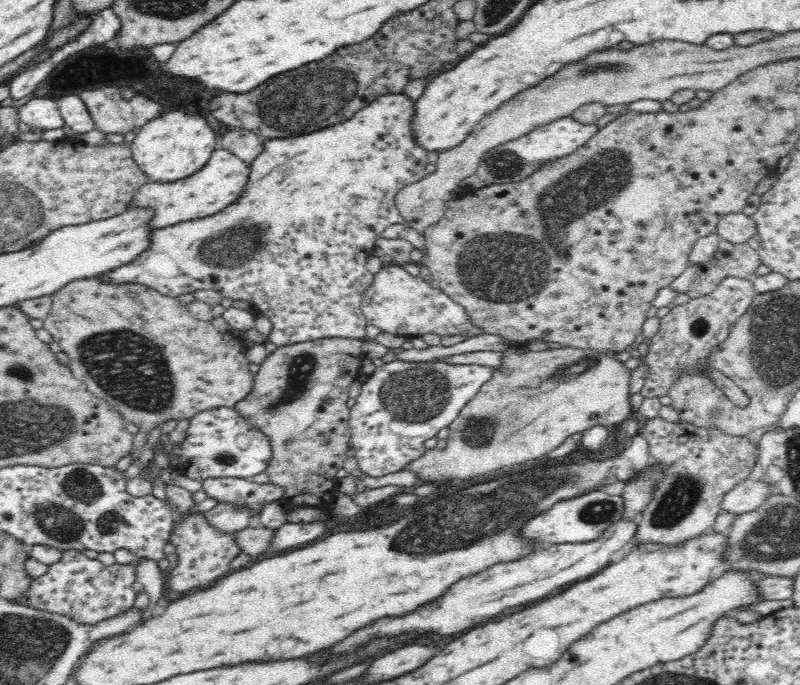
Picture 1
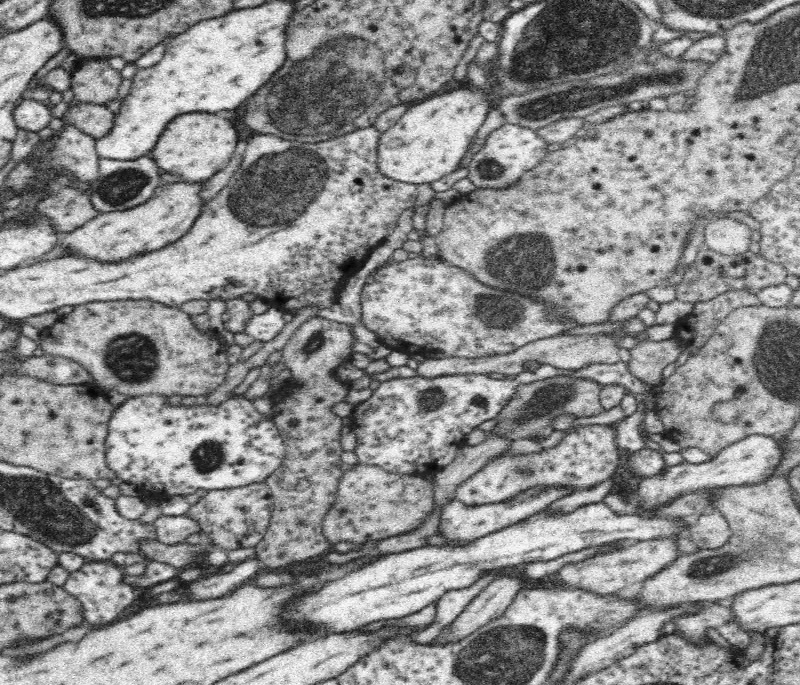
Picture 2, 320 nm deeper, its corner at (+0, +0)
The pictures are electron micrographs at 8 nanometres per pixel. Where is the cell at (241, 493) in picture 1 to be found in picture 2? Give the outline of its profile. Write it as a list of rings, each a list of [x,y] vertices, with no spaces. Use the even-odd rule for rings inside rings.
[[[265,481],[238,488],[211,490],[204,497],[199,498],[186,515],[194,519],[194,523],[200,527],[199,532],[203,532],[210,538],[210,543],[215,548],[226,550],[226,552],[252,548],[263,540],[269,529],[273,499],[270,487]]]

